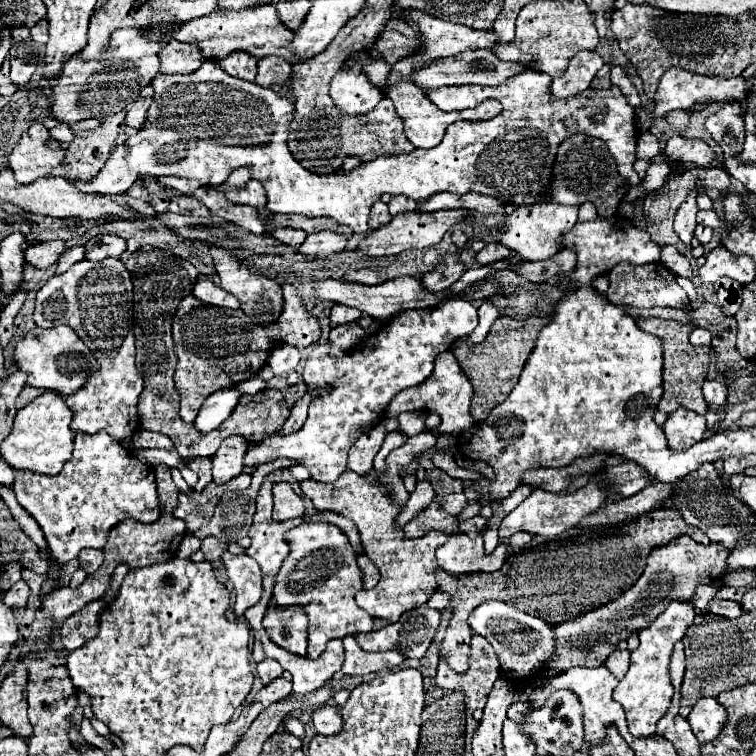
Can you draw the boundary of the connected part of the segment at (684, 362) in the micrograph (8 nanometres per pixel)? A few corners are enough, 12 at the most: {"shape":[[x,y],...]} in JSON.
{"shape":[[649,317],[639,327],[663,339],[661,413],[705,415],[701,385],[709,347],[693,323]]}

